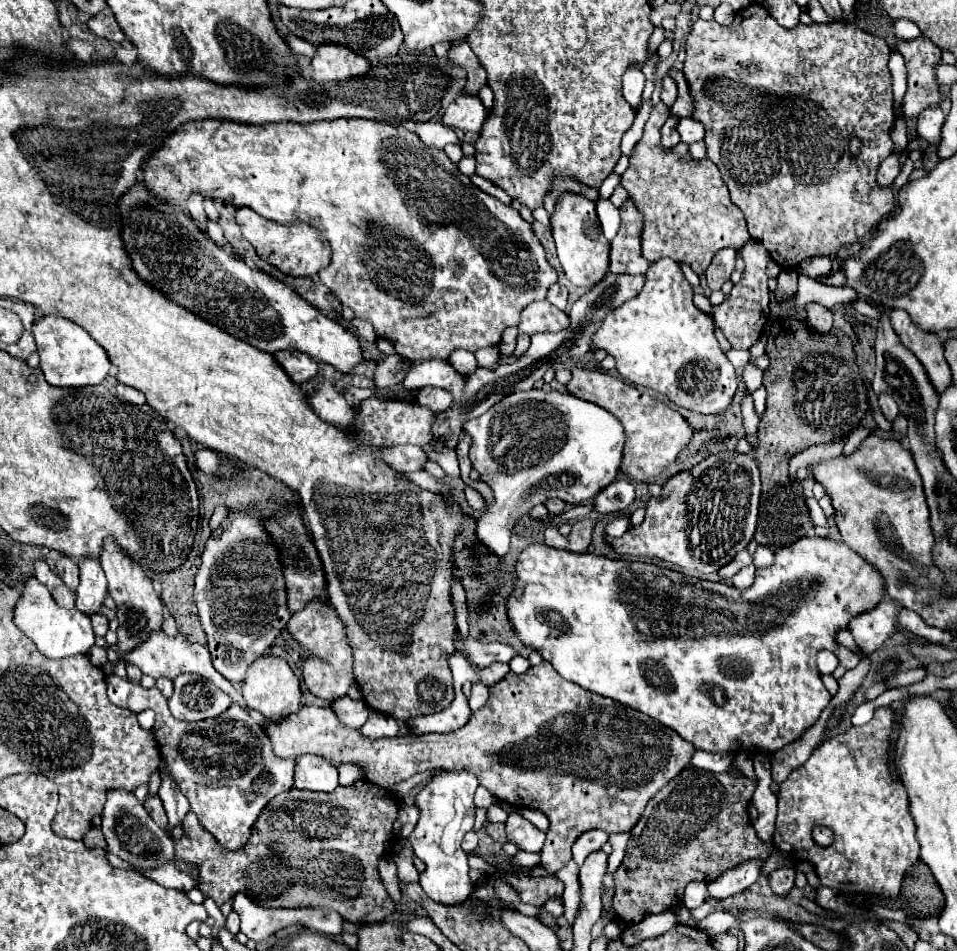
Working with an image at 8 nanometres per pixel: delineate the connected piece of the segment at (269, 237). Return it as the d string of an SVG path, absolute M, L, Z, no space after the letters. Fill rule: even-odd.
M249 207L237 209L237 225L241 227L243 237L255 247L257 255L263 261L267 261L269 265L277 267L285 275L293 275L293 277L315 275L319 269L329 265L331 247L327 245L327 239L319 231L311 229L311 225L303 225L303 223L283 225L283 223L261 217L259 213L251 211Z

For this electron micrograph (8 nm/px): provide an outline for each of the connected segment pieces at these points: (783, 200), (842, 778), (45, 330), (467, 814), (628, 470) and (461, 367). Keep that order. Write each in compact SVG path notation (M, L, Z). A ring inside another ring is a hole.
M749 5L741 11L737 11L733 25L723 27L717 21L703 21L697 19L693 23L693 29L687 37L685 45L685 61L683 61L683 75L689 85L689 93L693 97L693 115L691 119L703 123L705 127L705 145L707 145L707 159L713 161L729 191L731 191L731 201L741 207L745 213L749 233L755 241L763 243L765 249L769 251L771 259L775 263L783 263L781 269L797 269L803 259L817 257L817 255L829 255L833 257L841 247L853 245L853 241L861 239L865 241L871 231L879 225L881 219L885 219L893 207L895 207L895 197L889 187L879 187L875 181L875 173L879 163L893 153L893 141L891 141L891 127L895 123L895 113L893 113L893 93L891 93L891 73L887 67L889 61L889 47L881 37L869 35L857 25L845 23L845 21L835 21L833 25L803 25L799 23L795 29L783 29L769 13L763 9L763 5ZM857 135L861 139L861 153L859 157L853 157L849 153L849 137Z
M879 707L867 725L849 727L843 735L831 737L817 745L811 757L779 785L773 833L775 849L793 859L813 861L821 883L837 893L881 893L887 897L897 897L903 873L919 859L919 843L915 839L915 823L909 813L907 791L901 783L893 781L887 765L893 717L895 711L891 707ZM817 825L833 831L831 845L821 847L813 841L813 827Z
M45 315L35 321L33 337L37 343L37 353L41 359L39 369L45 375L45 381L55 387L85 387L85 385L99 385L111 373L111 361L107 351L89 337L85 329L77 323L59 317L59 315Z
M467 769L443 771L435 775L417 795L417 807L421 809L421 817L407 841L411 843L415 855L427 863L427 869L419 877L419 885L433 901L443 905L463 903L473 891L473 883L469 879L467 853L461 849L461 839L467 831L473 829L473 795L477 787L477 777Z
M573 367L571 373L573 373L571 381L565 385L567 393L607 409L609 413L613 413L621 421L621 425L625 429L621 473L627 479L649 483L651 477L657 477L661 471L665 471L679 457L681 449L685 449L689 439L693 437L695 429L677 411L667 407L663 401L651 397L649 393L643 393L637 387L627 385L625 381L611 377L611 375L605 375L601 371Z
M455 349L455 351L449 355L447 361L449 361L459 373L463 373L463 375L469 375L471 371L475 371L475 369L479 367L475 355L473 355L471 351L467 351L467 349Z

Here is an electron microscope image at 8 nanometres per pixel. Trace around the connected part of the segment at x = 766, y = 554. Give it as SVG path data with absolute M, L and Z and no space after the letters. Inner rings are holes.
M759 545L757 551L753 553L753 565L755 567L769 567L769 565L773 565L773 551L763 547L763 545Z

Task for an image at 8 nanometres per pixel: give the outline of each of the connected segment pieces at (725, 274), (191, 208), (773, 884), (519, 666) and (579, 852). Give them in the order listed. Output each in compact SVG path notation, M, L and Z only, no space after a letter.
M735 249L719 251L705 271L709 291L719 291L735 269Z
M191 195L189 199L191 199L191 201L187 201L187 211L189 211L193 223L199 227L199 231L207 233L207 215L205 215L205 211L203 211L203 197Z
M775 869L769 873L769 887L775 895L785 897L793 889L795 883L795 871L793 869Z
M517 655L509 662L511 672L515 673L516 675L521 675L525 673L530 666L531 665L528 659L523 658L520 655Z
M589 829L587 833L581 833L581 837L577 837L575 845L573 845L573 861L577 863L577 867L583 865L585 857L597 849L603 847L603 843L607 843L607 833L603 833L603 829Z

